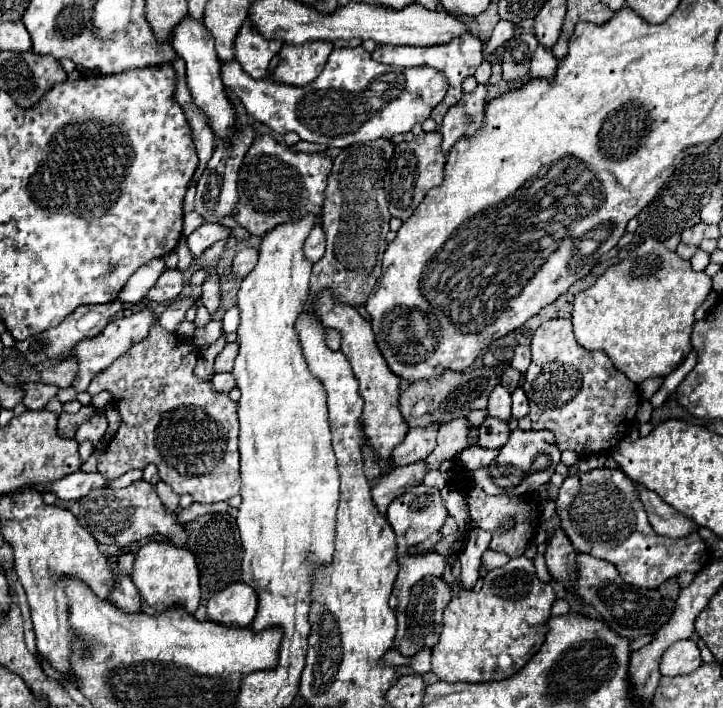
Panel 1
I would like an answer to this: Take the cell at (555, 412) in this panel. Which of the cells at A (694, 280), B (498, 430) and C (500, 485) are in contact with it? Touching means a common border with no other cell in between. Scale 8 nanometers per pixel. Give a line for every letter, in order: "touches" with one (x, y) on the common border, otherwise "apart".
A: touches (604, 352)
B: apart
C: touches (551, 433)

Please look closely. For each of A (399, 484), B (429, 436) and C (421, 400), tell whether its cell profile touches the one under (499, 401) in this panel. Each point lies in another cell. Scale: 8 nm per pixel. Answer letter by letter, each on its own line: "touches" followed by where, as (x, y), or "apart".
A: apart
B: apart
C: touches (489, 394)

